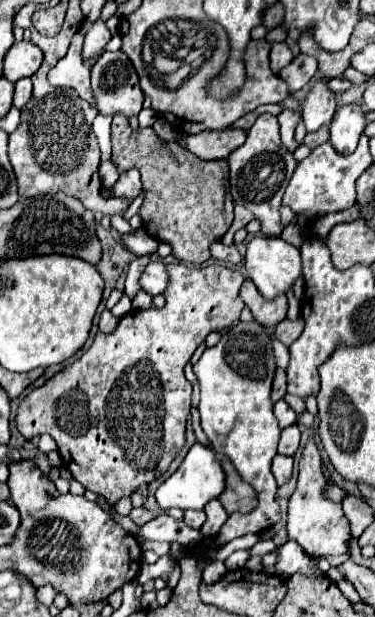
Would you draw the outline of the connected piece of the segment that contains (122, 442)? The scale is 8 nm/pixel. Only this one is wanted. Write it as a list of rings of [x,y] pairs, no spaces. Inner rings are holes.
[[[169,264],[169,288],[165,290],[167,296],[167,304],[161,310],[131,310],[129,314],[125,314],[121,318],[121,322],[117,324],[113,334],[97,334],[91,348],[79,356],[71,366],[63,368],[61,372],[57,372],[51,380],[47,380],[41,388],[35,388],[29,396],[25,396],[25,400],[21,402],[19,410],[17,410],[17,428],[19,432],[29,440],[33,436],[39,436],[43,432],[51,434],[53,440],[57,442],[61,460],[65,464],[65,468],[73,474],[75,480],[79,480],[87,490],[95,492],[95,494],[103,494],[107,498],[109,504],[115,504],[121,496],[129,496],[133,490],[137,490],[141,484],[149,484],[155,478],[159,478],[169,464],[173,462],[173,458],[179,454],[179,450],[185,446],[185,426],[187,426],[187,416],[191,412],[191,384],[185,378],[185,364],[189,362],[191,354],[195,352],[195,348],[205,340],[205,336],[209,332],[215,330],[223,330],[229,324],[233,324],[235,320],[239,320],[239,314],[243,310],[243,300],[239,298],[239,288],[243,284],[243,274],[237,270],[229,270],[225,266],[205,266],[205,268],[189,268],[185,264]]]

